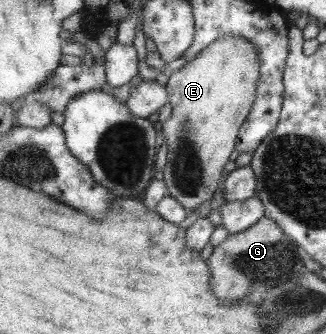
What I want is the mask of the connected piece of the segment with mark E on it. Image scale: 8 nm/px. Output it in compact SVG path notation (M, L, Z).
M222 35L192 61L170 73L165 86L171 113L159 124L167 151L161 181L168 196L178 200L182 207L193 210L212 197L228 155L235 148L238 130L249 116L259 67L256 47L248 39Z

